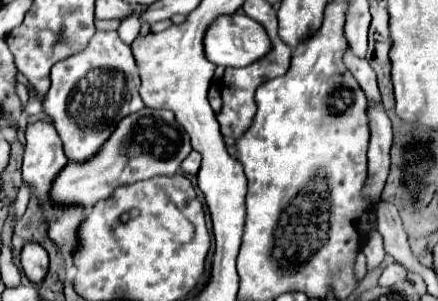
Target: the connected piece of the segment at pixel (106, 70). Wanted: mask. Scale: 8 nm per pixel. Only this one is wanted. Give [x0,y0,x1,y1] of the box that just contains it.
[43,31,145,163]

